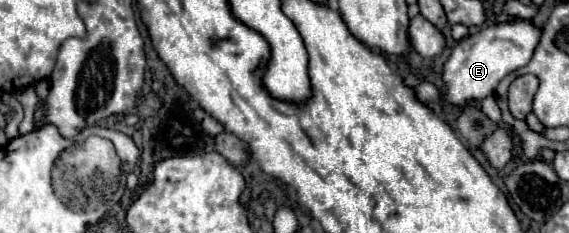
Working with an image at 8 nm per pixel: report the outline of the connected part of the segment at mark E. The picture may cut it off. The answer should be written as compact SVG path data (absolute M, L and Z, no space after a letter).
M518 19L518 21L502 21L496 25L488 25L482 31L462 39L444 65L442 77L446 83L446 91L444 91L446 103L460 107L472 99L484 99L492 95L496 85L508 73L524 67L532 59L540 43L540 37L542 37L542 29L536 27L534 21Z

